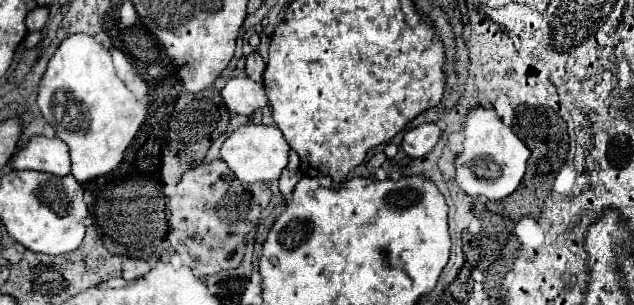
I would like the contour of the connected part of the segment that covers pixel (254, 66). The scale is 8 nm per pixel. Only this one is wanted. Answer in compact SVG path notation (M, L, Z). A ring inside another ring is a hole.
M252 52L246 57L245 72L253 80L263 80L263 72L266 64L262 57L256 52Z

